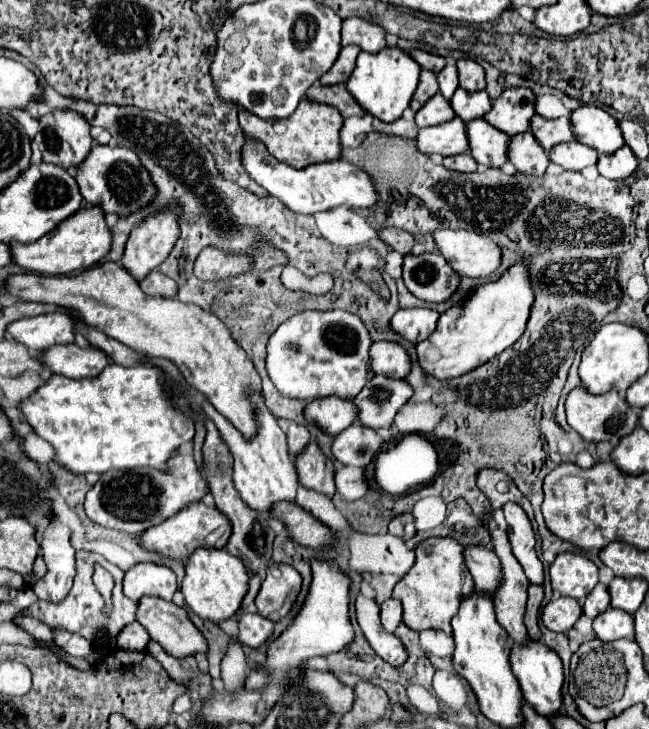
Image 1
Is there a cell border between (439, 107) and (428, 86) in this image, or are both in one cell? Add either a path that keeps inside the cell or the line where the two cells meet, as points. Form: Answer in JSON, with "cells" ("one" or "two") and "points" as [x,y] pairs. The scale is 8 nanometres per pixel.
{"cells":"two","points":[[416,113],[419,110],[421,110],[421,108],[427,103],[427,100],[430,100],[433,96],[435,96],[435,94],[440,93]]}

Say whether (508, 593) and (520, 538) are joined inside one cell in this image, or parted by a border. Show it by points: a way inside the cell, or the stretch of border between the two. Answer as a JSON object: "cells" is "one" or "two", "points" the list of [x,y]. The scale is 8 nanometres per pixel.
{"cells":"two","points":[[506,530],[513,556],[517,558],[518,563],[523,567],[526,579],[529,579],[530,584]]}

